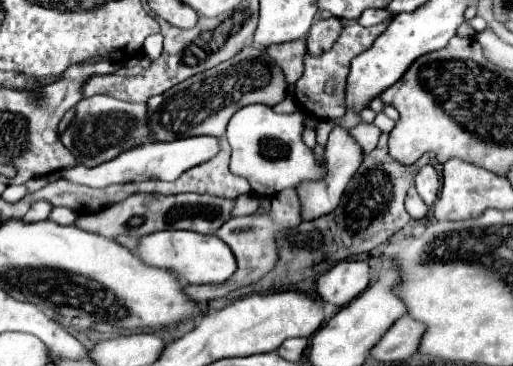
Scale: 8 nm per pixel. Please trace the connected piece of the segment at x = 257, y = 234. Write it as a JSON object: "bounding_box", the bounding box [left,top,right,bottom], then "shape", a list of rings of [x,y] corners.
{"bounding_box":[187,189,301,301],"shape":[[[287,189],[287,191],[281,191],[279,195],[275,195],[273,205],[267,213],[253,213],[247,217],[231,217],[217,231],[217,237],[223,239],[231,247],[231,251],[237,259],[237,271],[231,275],[231,279],[227,279],[221,285],[187,285],[187,295],[195,301],[209,301],[209,299],[225,297],[239,287],[245,287],[245,285],[259,281],[263,275],[267,275],[271,271],[271,267],[275,267],[275,261],[279,257],[279,247],[275,243],[277,233],[291,229],[291,227],[297,227],[299,223],[301,223],[299,199],[297,199],[295,189]]]}

